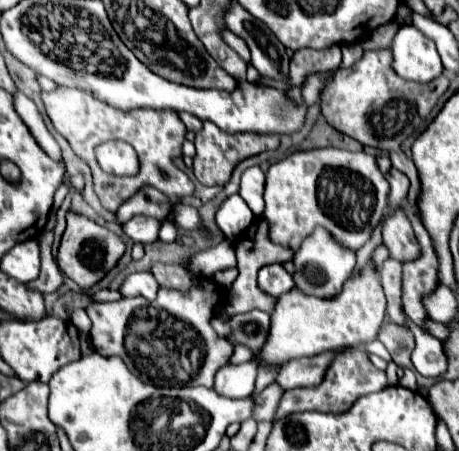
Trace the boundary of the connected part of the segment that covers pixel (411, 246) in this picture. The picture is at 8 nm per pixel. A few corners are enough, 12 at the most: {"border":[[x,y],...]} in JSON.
{"border":[[401,208],[387,214],[383,244],[401,264],[421,256],[421,246]]}

